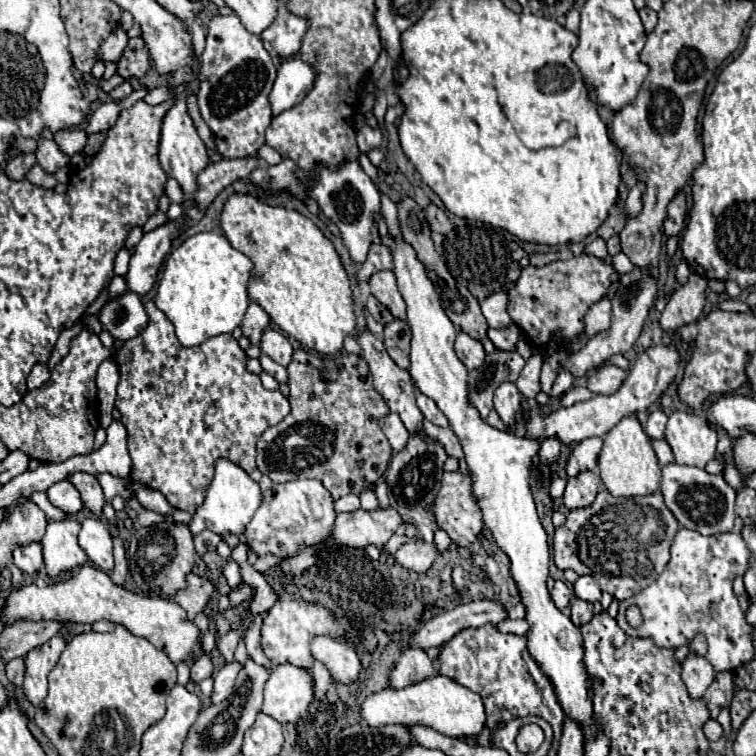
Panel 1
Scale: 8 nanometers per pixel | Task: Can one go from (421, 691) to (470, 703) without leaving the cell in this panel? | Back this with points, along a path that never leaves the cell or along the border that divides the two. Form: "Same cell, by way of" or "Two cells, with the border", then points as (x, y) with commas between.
Same cell, by way of (446, 693)

